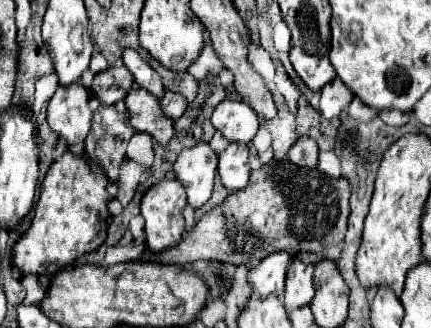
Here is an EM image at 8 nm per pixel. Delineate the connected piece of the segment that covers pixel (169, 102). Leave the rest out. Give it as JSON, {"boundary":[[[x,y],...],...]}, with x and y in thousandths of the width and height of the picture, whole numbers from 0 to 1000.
{"boundary":[[[383,277],[383,290],[374,296],[374,338],[383,357],[392,363],[415,363],[429,345],[434,308],[420,284],[401,284],[401,277]]]}

